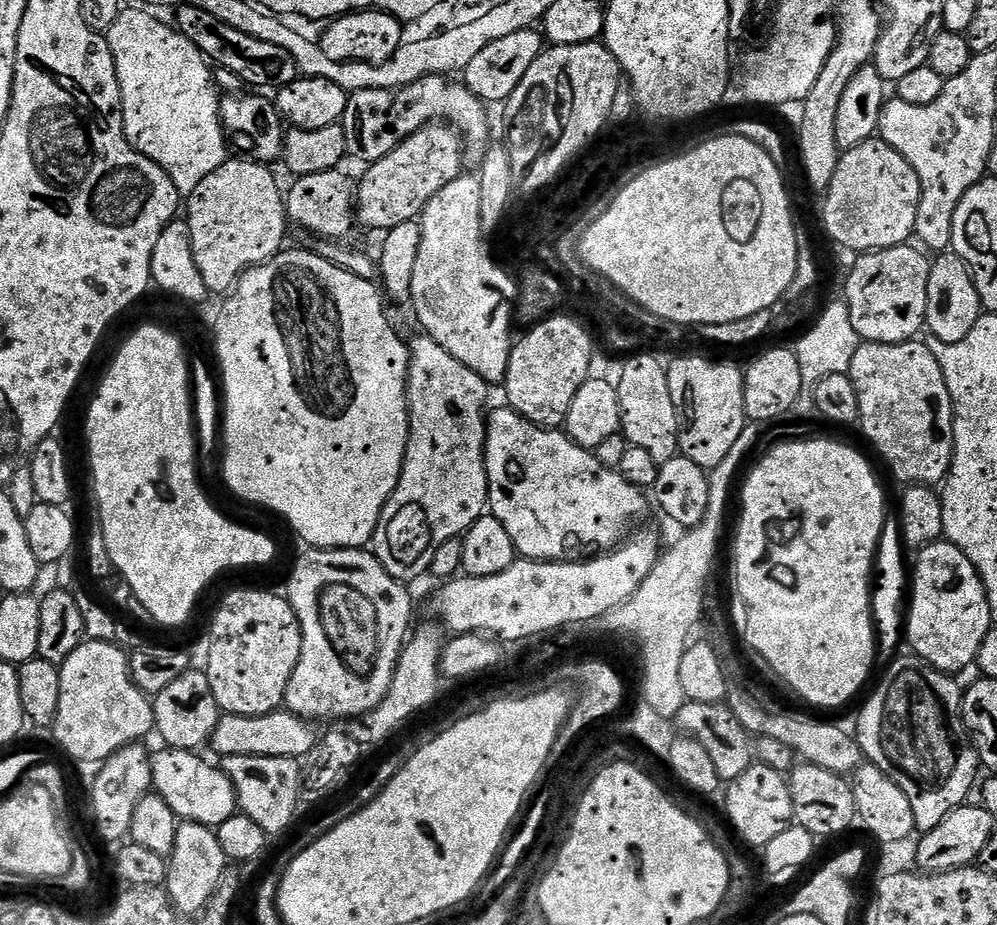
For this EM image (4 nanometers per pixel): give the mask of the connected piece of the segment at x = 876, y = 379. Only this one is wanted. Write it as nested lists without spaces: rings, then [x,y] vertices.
[[[919,339],[907,340],[905,344],[870,344],[861,343],[860,349],[854,354],[854,362],[850,369],[853,384],[860,395],[860,418],[859,427],[864,427],[864,436],[880,451],[882,459],[888,463],[888,468],[901,480],[904,486],[936,486],[947,480],[948,471],[952,465],[952,455],[954,454],[954,422],[952,421],[952,399],[950,390],[946,386],[946,378],[942,374],[942,366],[938,366],[938,358],[928,348],[927,343]]]

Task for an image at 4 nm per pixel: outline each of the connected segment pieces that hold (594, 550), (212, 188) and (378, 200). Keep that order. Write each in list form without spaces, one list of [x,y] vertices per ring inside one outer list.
[[[507,406],[494,408],[486,416],[488,433],[484,447],[488,508],[490,515],[506,526],[517,553],[525,560],[583,561],[615,549],[632,532],[632,523],[647,510],[647,495],[630,486],[619,470],[607,468],[595,451],[578,446],[563,431],[532,424]]]
[[[229,158],[214,174],[206,174],[202,182],[186,200],[186,219],[190,230],[190,246],[194,250],[194,262],[198,262],[198,274],[206,282],[209,293],[231,293],[237,280],[250,268],[267,264],[274,256],[279,256],[285,247],[284,235],[290,229],[286,196],[280,192],[280,184],[267,163],[251,158]]]
[[[433,122],[406,138],[393,152],[378,162],[367,165],[364,177],[358,180],[358,199],[354,216],[368,228],[387,230],[416,220],[424,207],[450,182],[465,171],[464,141],[459,132],[447,122]]]

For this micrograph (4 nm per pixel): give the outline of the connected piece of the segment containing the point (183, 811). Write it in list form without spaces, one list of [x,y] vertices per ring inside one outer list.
[[[164,746],[161,749],[160,753],[152,756],[152,786],[155,795],[164,799],[166,806],[170,806],[170,810],[174,810],[177,818],[181,821],[198,822],[202,826],[215,830],[222,826],[222,822],[226,822],[226,818],[237,815],[236,791],[223,767],[216,765],[215,768],[210,761],[203,760],[200,754],[187,748]]]

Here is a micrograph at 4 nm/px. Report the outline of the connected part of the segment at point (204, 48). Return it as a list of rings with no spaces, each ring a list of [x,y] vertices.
[[[187,2],[181,3],[180,7],[175,9],[174,28],[201,57],[207,58],[216,68],[230,70],[231,74],[236,74],[238,78],[244,80],[245,85],[252,87],[253,84],[256,87],[253,89],[279,90],[298,79],[296,59],[294,54],[290,54],[290,50],[274,46],[274,42],[254,38],[237,28],[231,28],[226,22],[222,22],[222,18],[198,6],[190,6]]]

